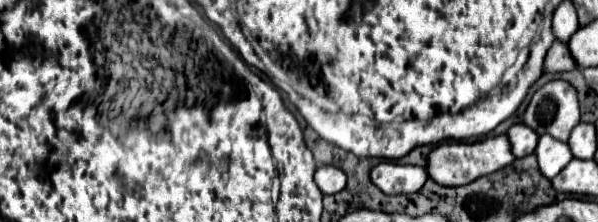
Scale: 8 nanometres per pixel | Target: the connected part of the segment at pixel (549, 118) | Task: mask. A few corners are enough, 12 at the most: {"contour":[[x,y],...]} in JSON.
{"contour":[[565,81],[537,89],[523,123],[567,141],[579,123],[575,89]]}

